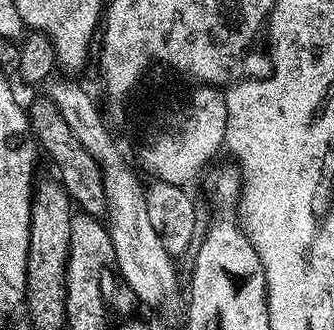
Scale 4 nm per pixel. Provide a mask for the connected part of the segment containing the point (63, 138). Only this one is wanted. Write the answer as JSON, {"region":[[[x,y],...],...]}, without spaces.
{"region":[[[40,96],[32,106],[26,107],[26,111],[27,118],[31,121],[31,133],[34,134],[35,141],[41,147],[42,153],[46,157],[48,154],[55,161],[55,166],[59,169],[57,177],[66,188],[72,203],[82,213],[96,216],[106,215],[107,197],[101,168],[97,164],[97,160],[93,160],[93,156],[89,156],[89,152],[85,152],[85,148],[81,148],[81,140],[77,140],[77,136],[73,136],[73,132],[69,132],[69,124],[65,120],[65,116],[61,116],[57,104],[53,104],[51,99],[46,96]]]}

